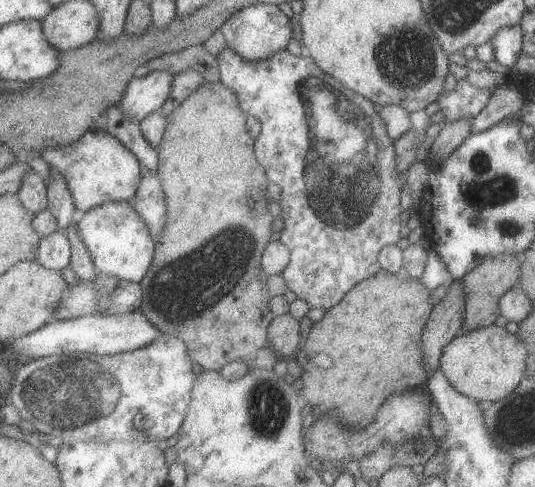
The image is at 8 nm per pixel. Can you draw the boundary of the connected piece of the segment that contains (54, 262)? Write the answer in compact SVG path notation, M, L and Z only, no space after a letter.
M66 231L44 237L40 247L39 261L50 269L63 270L73 263L73 244Z

